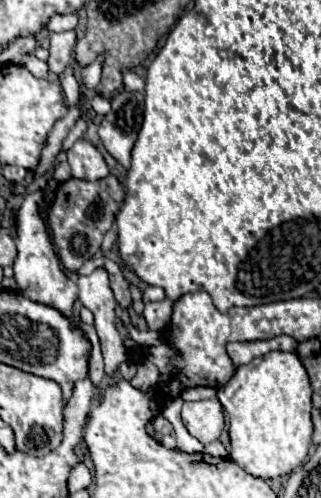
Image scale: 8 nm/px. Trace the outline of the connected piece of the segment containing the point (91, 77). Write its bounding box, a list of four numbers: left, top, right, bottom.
[83,53,105,89]

